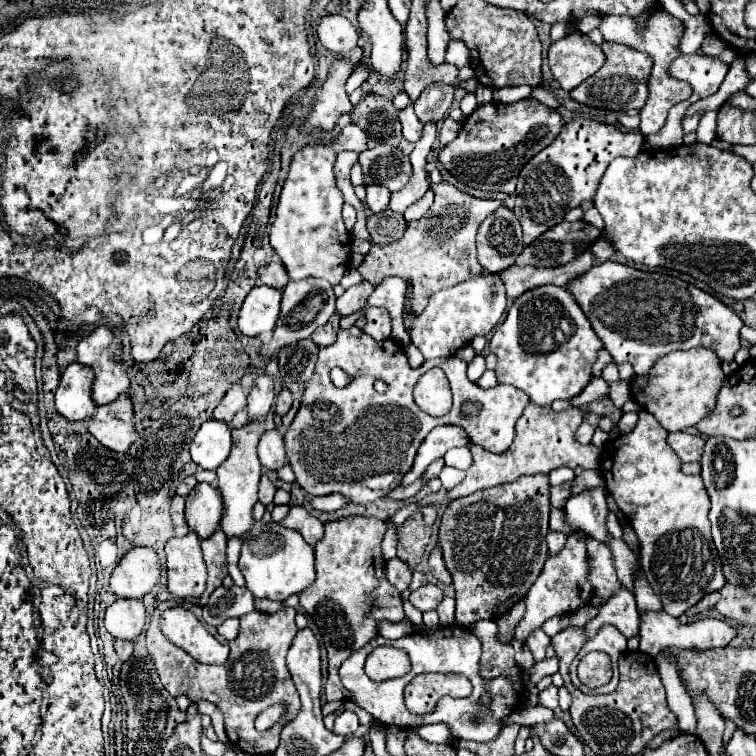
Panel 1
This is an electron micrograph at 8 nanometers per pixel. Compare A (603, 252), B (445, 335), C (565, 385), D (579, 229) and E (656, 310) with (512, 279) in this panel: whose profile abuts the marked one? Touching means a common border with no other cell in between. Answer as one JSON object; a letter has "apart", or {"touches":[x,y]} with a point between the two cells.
{"A":{"touches":[593,256]},"B":{"touches":[504,285]},"C":{"touches":[535,288]},"D":{"touches":[544,266]},"E":{"touches":[581,273]}}

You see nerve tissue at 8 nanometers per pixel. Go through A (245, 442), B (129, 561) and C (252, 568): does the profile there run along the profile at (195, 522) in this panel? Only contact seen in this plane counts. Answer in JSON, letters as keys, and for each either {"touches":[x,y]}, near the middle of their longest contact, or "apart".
{"A":{"touches":[222,505]},"B":"apart","C":"apart"}

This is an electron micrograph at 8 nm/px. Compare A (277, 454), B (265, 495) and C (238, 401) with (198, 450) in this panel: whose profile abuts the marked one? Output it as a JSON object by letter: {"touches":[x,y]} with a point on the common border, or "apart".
{"A":"apart","B":"apart","C":{"touches":[220,420]}}

